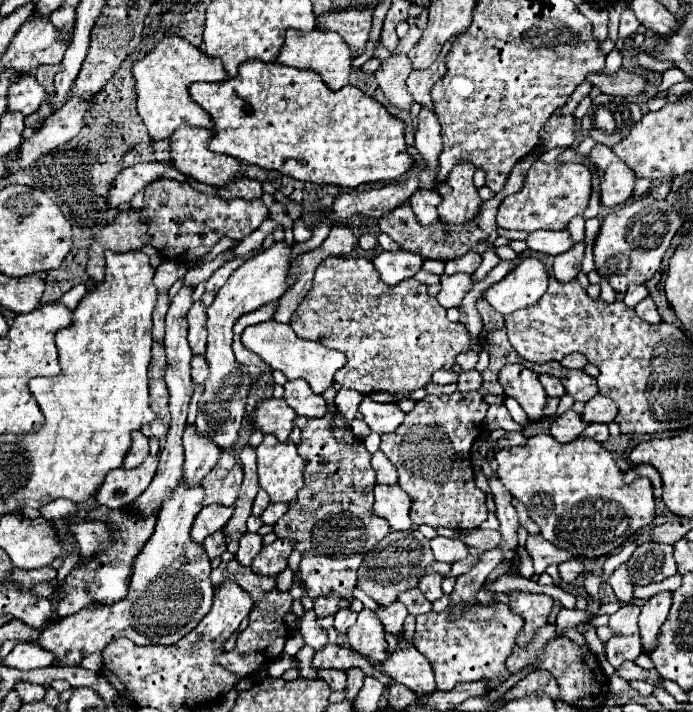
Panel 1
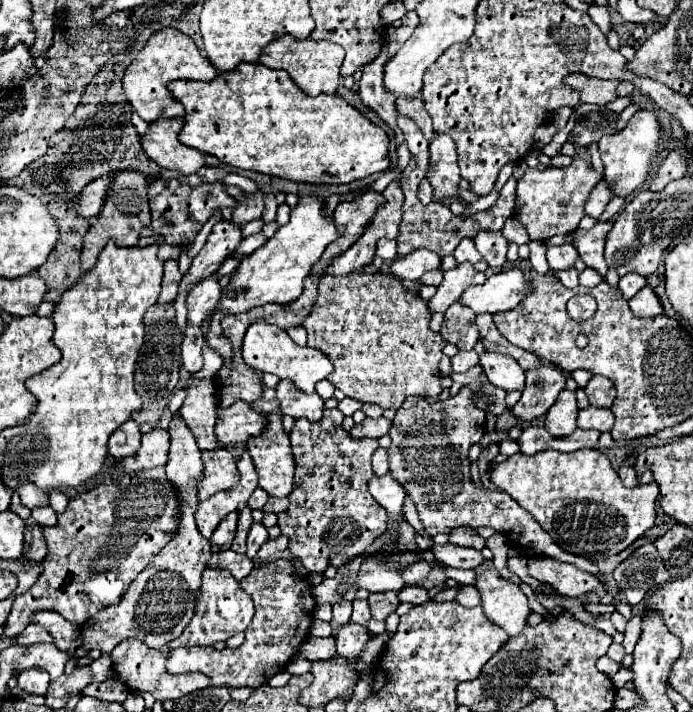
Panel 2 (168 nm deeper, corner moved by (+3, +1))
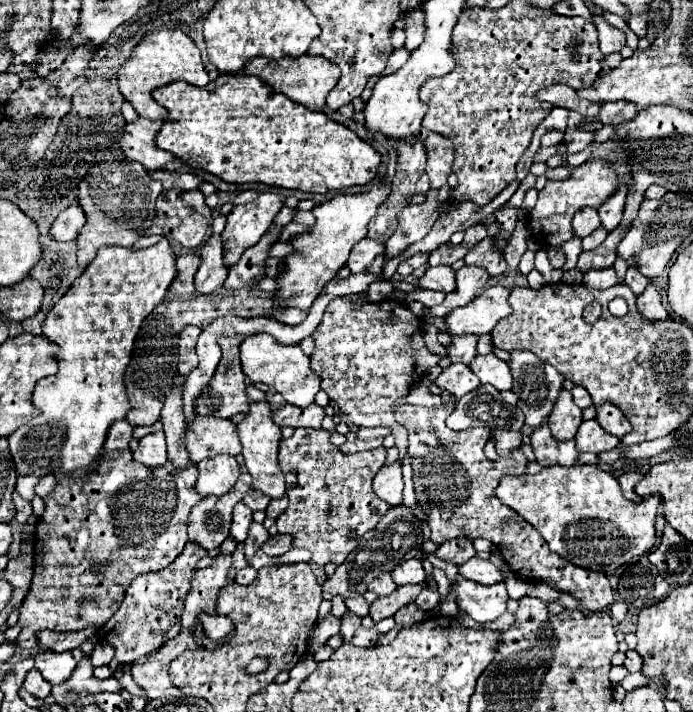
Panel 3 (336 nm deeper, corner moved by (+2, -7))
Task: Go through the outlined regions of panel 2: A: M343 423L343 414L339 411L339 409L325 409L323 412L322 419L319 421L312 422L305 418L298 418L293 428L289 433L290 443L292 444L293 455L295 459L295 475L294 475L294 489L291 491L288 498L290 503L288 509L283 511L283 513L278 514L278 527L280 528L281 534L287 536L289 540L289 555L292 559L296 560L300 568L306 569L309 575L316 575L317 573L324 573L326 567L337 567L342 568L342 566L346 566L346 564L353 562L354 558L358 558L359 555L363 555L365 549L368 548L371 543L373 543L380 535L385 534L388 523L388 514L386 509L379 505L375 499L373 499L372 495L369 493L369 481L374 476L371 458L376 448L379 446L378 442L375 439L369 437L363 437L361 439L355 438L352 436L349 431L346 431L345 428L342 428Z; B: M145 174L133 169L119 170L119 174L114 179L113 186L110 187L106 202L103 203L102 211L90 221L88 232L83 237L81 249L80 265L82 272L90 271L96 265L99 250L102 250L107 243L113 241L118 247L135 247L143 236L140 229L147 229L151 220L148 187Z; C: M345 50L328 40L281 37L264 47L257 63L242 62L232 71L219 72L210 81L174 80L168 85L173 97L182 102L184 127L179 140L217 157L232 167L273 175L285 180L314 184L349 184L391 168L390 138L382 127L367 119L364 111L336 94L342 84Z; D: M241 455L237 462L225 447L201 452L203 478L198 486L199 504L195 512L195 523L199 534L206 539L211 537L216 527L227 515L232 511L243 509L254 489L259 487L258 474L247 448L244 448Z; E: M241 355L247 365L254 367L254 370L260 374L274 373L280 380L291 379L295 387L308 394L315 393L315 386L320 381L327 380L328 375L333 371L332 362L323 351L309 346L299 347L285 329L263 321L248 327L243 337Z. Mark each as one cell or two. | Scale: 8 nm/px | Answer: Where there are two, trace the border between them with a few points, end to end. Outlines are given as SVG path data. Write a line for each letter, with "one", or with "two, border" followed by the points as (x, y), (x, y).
A: one
B: one
C: two, border (258, 62), (271, 68), (281, 68), (302, 90), (311, 96), (321, 92), (335, 93)
D: two, border (238, 462), (239, 478), (233, 487), (218, 491), (205, 499), (199, 500)
E: one

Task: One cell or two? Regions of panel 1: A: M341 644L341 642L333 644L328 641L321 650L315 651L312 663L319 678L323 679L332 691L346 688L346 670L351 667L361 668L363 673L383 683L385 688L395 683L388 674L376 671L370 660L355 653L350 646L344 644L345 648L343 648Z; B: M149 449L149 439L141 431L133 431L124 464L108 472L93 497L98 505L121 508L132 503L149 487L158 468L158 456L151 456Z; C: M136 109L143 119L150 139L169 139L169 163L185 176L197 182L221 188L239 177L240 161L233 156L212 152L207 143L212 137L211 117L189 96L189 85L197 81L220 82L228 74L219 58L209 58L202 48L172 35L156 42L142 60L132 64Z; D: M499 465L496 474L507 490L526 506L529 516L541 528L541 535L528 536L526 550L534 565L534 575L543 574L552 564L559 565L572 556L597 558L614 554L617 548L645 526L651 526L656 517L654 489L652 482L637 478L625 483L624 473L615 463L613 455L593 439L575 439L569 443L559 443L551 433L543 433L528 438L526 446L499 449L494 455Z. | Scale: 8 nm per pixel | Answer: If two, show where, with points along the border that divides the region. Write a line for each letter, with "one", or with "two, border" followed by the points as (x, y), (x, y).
A: two, border (317, 670), (319, 668), (339, 668), (345, 670)
B: two, border (149, 454), (141, 463), (134, 467), (122, 467)
C: two, border (209, 129), (199, 125), (182, 123), (169, 138)
D: two, border (539, 535), (542, 535), (554, 545), (566, 549), (572, 555)

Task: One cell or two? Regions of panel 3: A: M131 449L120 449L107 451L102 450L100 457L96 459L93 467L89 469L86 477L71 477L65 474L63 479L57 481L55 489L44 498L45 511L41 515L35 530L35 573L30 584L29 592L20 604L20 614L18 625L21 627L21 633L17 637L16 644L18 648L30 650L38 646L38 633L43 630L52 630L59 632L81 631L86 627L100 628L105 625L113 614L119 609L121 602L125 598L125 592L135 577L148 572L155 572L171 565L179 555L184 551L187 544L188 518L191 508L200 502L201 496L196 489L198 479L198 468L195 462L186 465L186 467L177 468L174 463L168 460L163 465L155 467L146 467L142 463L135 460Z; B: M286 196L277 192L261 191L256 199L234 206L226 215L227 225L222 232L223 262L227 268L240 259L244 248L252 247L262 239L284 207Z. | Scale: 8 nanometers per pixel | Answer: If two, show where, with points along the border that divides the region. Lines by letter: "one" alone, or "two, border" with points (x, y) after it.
A: one
B: one

